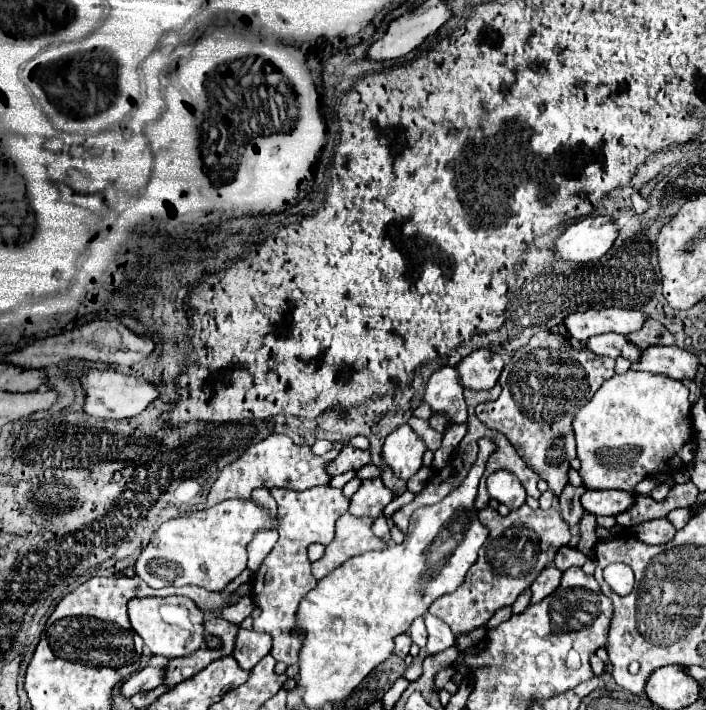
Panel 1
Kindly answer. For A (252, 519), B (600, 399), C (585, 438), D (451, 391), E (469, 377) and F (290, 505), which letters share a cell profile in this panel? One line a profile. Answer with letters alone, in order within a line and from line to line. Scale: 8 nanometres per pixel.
A
B C
D
E
F

